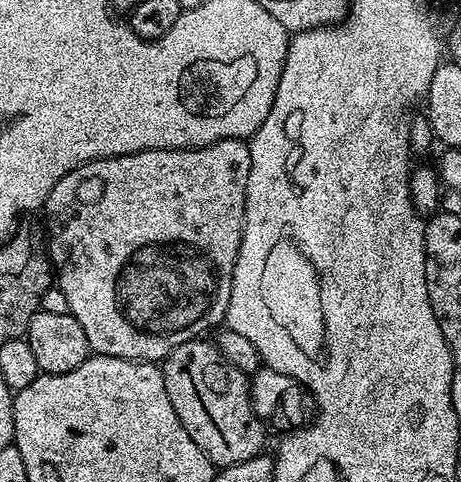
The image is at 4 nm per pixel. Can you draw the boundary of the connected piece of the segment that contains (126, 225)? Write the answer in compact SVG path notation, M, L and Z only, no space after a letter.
M246 140L218 141L206 145L204 149L146 149L120 157L106 157L96 161L86 161L81 167L69 171L65 179L49 191L47 202L41 213L47 216L45 236L51 264L57 270L57 288L65 291L69 302L69 313L81 323L85 339L89 339L92 354L100 357L116 357L126 361L162 362L181 343L204 336L206 329L214 330L227 316L233 287L233 267L237 263L237 251L243 238L245 219L245 195L249 183L249 151Z

